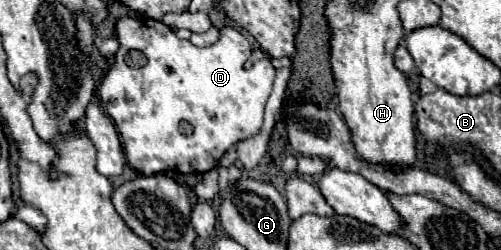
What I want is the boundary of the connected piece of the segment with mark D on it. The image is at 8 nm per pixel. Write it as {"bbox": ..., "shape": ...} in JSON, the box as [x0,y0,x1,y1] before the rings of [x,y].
{"bbox":[100,17,276,175],"shape":[[[124,17],[116,21],[116,37],[120,41],[120,49],[102,81],[100,99],[120,133],[128,165],[138,173],[156,175],[170,169],[180,173],[204,173],[218,165],[230,145],[260,131],[276,69],[270,59],[260,61],[260,67],[244,69],[244,63],[252,53],[252,45],[238,29],[230,25],[222,27],[218,41],[200,49],[190,41],[178,39],[162,21]]]}

